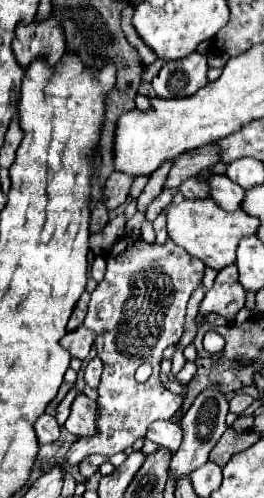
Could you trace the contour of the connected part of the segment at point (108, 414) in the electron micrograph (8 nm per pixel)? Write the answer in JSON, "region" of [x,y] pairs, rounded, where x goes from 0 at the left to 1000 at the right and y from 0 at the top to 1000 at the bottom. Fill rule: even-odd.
{"region":[[[519,472],[458,476],[405,504],[398,520],[398,560],[345,588],[337,629],[314,645],[330,661],[360,665],[367,713],[398,733],[367,801],[367,869],[314,882],[299,878],[269,894],[246,926],[277,934],[299,934],[345,910],[420,918],[489,902],[511,882],[549,878],[580,845],[640,841],[686,817],[693,797],[617,777],[602,761],[602,729],[617,705],[686,681],[708,604],[761,568],[777,544],[769,524],[723,516],[655,484],[633,484],[625,492],[564,492]],[[534,729],[580,737],[557,769],[511,761],[511,745]]]}

